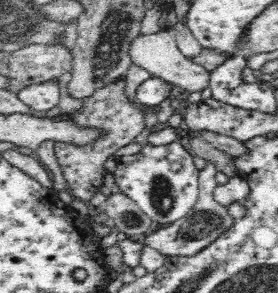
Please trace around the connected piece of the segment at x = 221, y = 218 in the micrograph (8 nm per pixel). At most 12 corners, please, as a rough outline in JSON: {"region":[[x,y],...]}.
{"region":[[215,162],[199,171],[184,219],[143,239],[166,257],[194,256],[235,220],[212,196]]}

